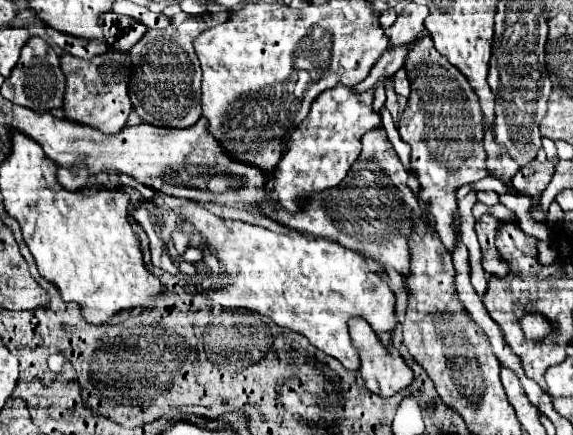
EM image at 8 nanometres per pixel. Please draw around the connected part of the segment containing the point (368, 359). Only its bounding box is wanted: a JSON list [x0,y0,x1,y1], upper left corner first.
[350,321,414,399]

